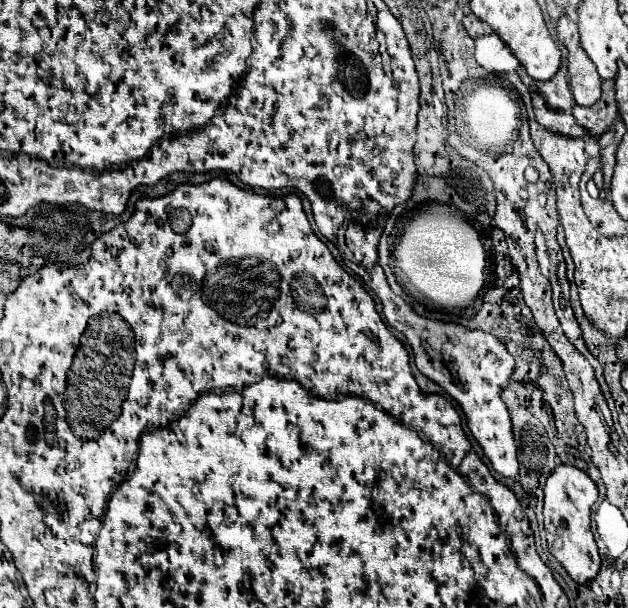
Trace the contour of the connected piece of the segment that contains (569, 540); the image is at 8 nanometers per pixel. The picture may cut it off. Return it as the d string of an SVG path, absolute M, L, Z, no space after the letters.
M561 465L547 477L543 493L545 493L545 507L543 507L545 533L551 555L565 567L565 571L577 583L589 583L601 567L599 549L591 533L591 507L599 499L595 481L585 471L573 465Z

